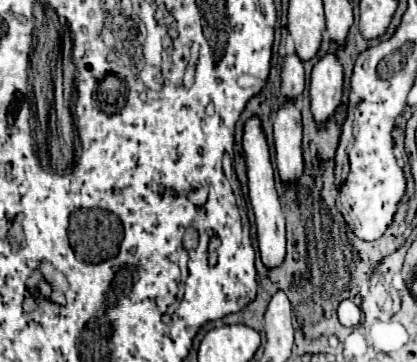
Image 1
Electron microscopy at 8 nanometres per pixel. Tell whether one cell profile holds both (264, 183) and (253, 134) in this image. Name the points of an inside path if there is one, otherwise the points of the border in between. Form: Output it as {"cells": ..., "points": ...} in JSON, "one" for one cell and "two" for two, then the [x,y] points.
{"cells":"one","points":[[260,159]]}

